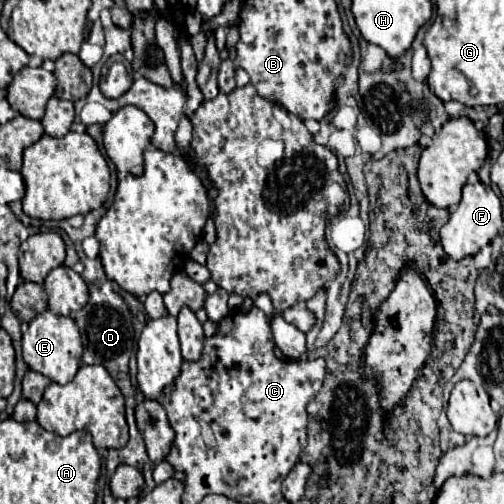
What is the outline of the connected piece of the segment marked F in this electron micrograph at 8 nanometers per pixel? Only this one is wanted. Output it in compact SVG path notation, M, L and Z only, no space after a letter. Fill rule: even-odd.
M466 184L462 188L462 200L454 214L450 214L450 220L440 230L440 242L444 246L444 252L452 260L462 260L466 256L474 256L480 252L482 246L490 244L494 236L498 236L502 228L502 204L500 198L492 192L492 188L486 188L484 184Z

